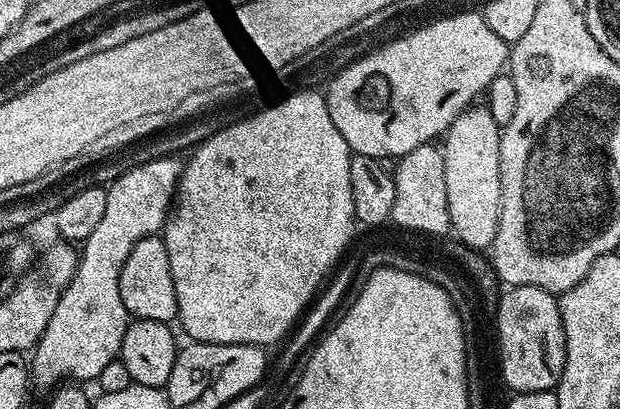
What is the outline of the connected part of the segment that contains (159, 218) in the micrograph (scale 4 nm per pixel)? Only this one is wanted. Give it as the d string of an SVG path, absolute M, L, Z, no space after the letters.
M178 156L158 157L125 171L107 189L105 211L93 235L82 242L79 265L73 279L59 294L53 319L45 327L38 345L29 357L29 377L50 390L70 379L75 383L94 382L101 370L113 363L121 351L129 315L121 303L119 276L129 251L141 239L154 237L167 223L169 210L177 196L183 165Z

